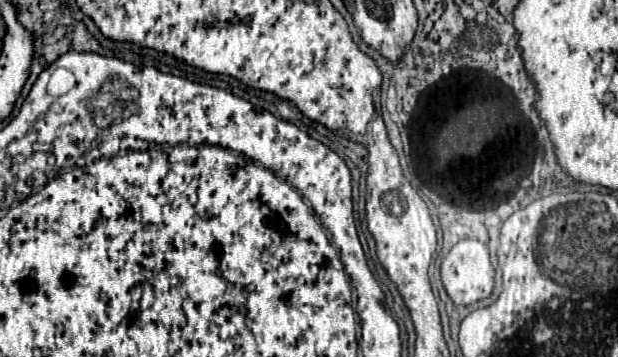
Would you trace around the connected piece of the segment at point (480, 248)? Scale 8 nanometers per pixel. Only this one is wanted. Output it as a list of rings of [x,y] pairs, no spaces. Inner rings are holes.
[[[462,239],[460,243],[456,243],[450,249],[450,253],[444,257],[440,275],[442,275],[444,289],[446,289],[448,297],[454,301],[454,305],[474,305],[486,297],[490,297],[494,291],[494,285],[496,285],[488,245],[478,239]]]

